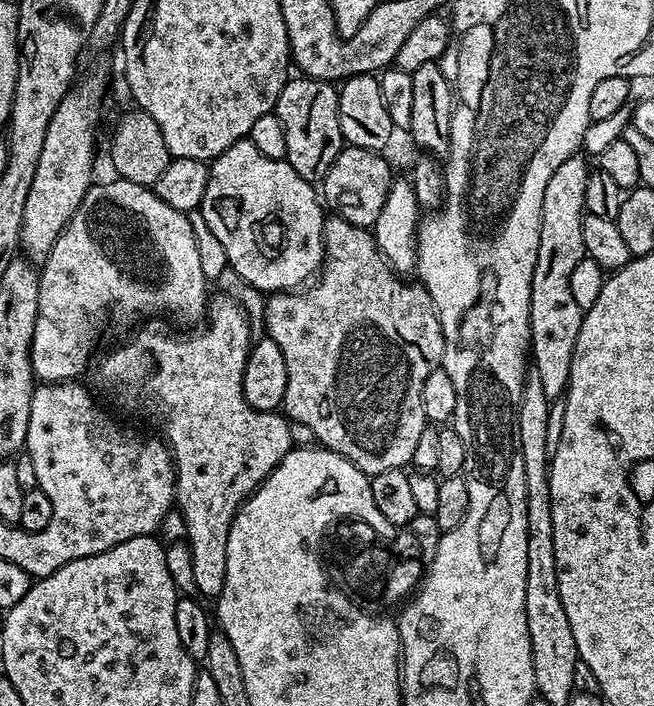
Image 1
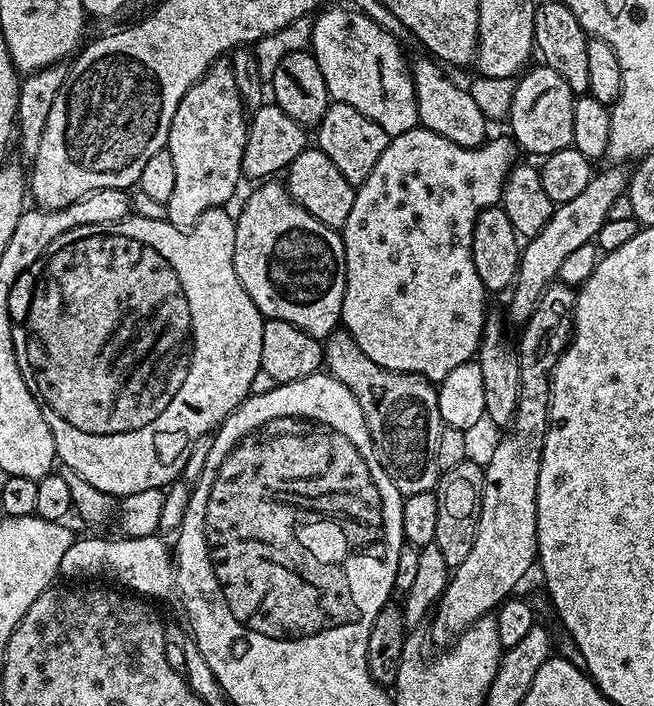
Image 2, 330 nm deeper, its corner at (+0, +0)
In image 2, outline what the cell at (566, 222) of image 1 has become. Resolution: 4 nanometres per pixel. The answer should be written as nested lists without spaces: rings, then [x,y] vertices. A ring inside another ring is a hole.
[[[554,282],[542,294],[534,314],[530,314],[527,323],[522,326],[524,332],[518,344],[520,366],[520,389],[517,396],[517,410],[513,415],[508,436],[496,444],[488,464],[483,465],[482,510],[478,518],[478,534],[474,534],[474,547],[470,555],[448,577],[448,585],[440,602],[434,610],[432,620],[432,640],[440,646],[451,646],[474,622],[478,622],[513,595],[512,592],[524,580],[538,560],[536,550],[536,495],[538,494],[538,470],[542,462],[544,439],[548,433],[548,407],[552,405],[552,372],[560,361],[560,355],[570,343],[574,327],[577,289],[571,284]]]

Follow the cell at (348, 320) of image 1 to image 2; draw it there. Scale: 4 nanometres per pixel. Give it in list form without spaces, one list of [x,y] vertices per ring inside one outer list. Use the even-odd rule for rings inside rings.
[[[343,330],[330,333],[323,345],[323,367],[329,376],[342,382],[342,386],[354,394],[358,406],[362,406],[382,470],[386,470],[401,497],[433,491],[442,475],[438,466],[442,421],[433,381],[415,376],[413,372],[386,370],[378,366],[378,362],[370,362],[370,358],[362,354],[362,346]]]

